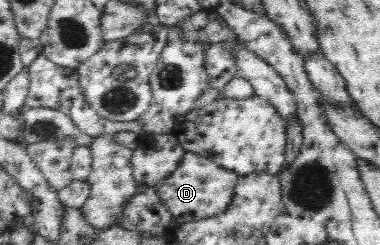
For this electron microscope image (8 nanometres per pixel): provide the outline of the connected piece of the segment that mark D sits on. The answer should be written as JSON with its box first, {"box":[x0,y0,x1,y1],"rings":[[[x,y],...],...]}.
{"box":[154,152,239,227],"rings":[[[184,152],[176,170],[154,184],[156,195],[170,211],[172,223],[179,227],[185,222],[208,218],[226,210],[232,202],[239,174],[218,166],[211,158],[194,152]]]}

